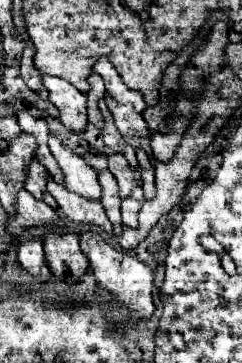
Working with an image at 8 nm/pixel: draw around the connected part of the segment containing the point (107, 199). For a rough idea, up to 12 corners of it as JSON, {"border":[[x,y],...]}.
{"border":[[101,172],[101,204],[113,224],[113,234],[121,236],[117,180],[111,172]]}

